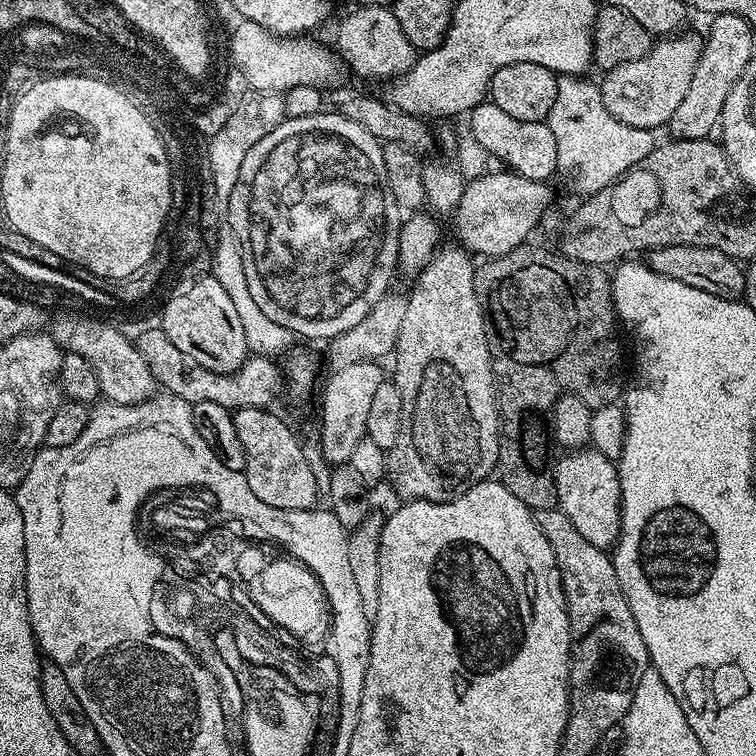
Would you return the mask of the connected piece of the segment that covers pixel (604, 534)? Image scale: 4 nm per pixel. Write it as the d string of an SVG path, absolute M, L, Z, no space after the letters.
M592 446L569 451L555 461L556 502L561 512L574 522L578 534L598 546L611 550L620 536L620 470L615 459L597 452Z

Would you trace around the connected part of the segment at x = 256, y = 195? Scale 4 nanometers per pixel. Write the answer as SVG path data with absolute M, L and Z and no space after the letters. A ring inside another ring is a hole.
M322 110L313 116L306 118L285 118L274 130L270 130L270 134L266 134L266 138L262 138L258 142L254 142L254 146L250 146L250 150L246 154L246 159L242 162L242 170L238 170L238 182L234 182L233 192L229 198L229 222L236 235L236 242L240 246L240 253L242 254L242 270L246 270L246 282L250 286L250 295L254 298L255 304L262 310L262 314L266 314L266 318L278 322L278 326L285 328L289 334L296 332L300 336L306 336L310 340L322 340L322 342L329 342L336 335L342 335L344 331L350 330L361 322L371 312L371 308L382 299L383 296L390 292L388 283L392 280L392 275L397 275L398 265L396 258L398 256L398 238L400 237L400 225L402 223L402 210L396 204L394 194L390 194L390 186L386 182L386 166L382 162L382 144L381 141L376 140L371 134L365 130L358 122L354 122L349 116L341 114L339 111Z

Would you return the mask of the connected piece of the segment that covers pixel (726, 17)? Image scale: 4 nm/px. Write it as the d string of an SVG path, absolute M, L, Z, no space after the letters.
M733 13L713 15L710 21L712 25L708 28L698 66L694 66L694 78L690 78L690 90L686 90L686 98L682 98L666 125L667 131L672 131L671 135L677 140L702 140L717 131L730 90L734 90L738 78L742 78L746 66L754 59L752 24Z

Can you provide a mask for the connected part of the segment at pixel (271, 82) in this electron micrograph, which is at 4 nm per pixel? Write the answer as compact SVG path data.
M241 19L240 25L232 32L228 48L232 51L234 68L243 70L248 80L256 84L254 90L273 88L276 93L285 93L294 86L314 86L323 89L332 84L342 69L337 53L315 40L315 35L277 35L258 22Z

